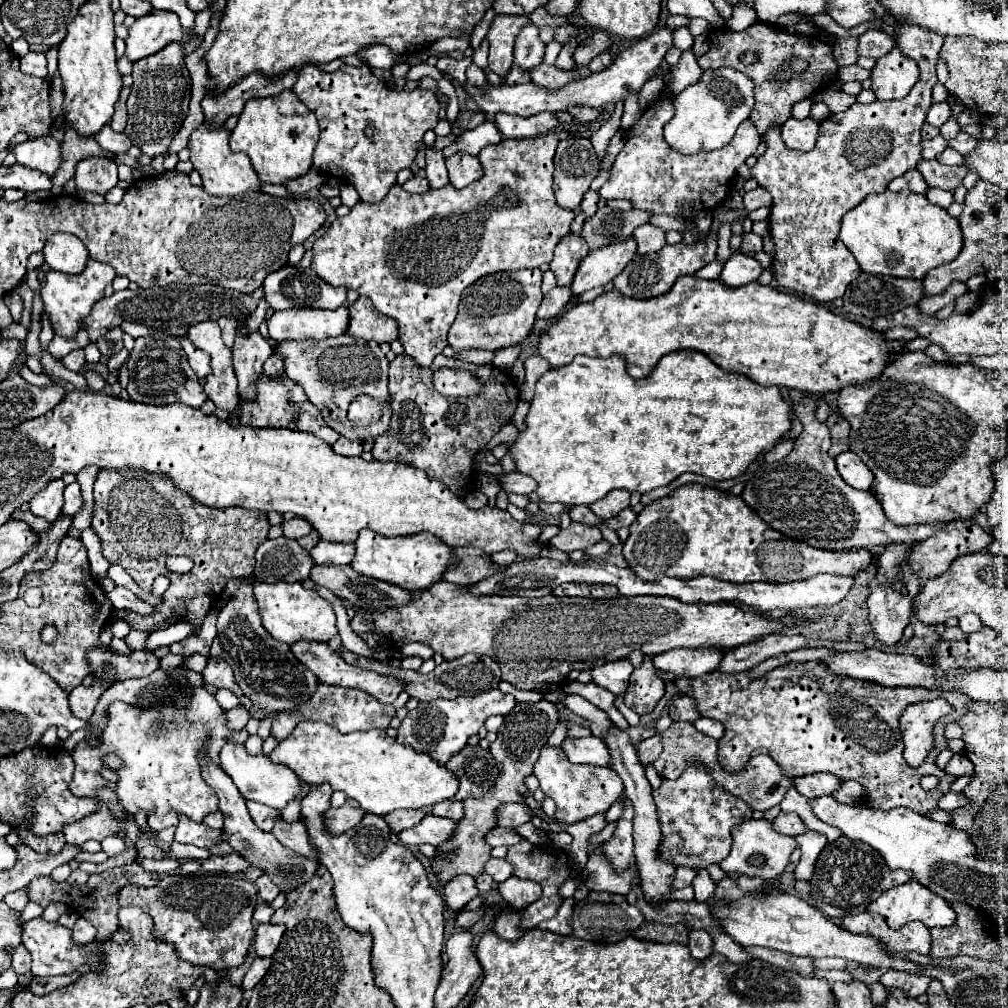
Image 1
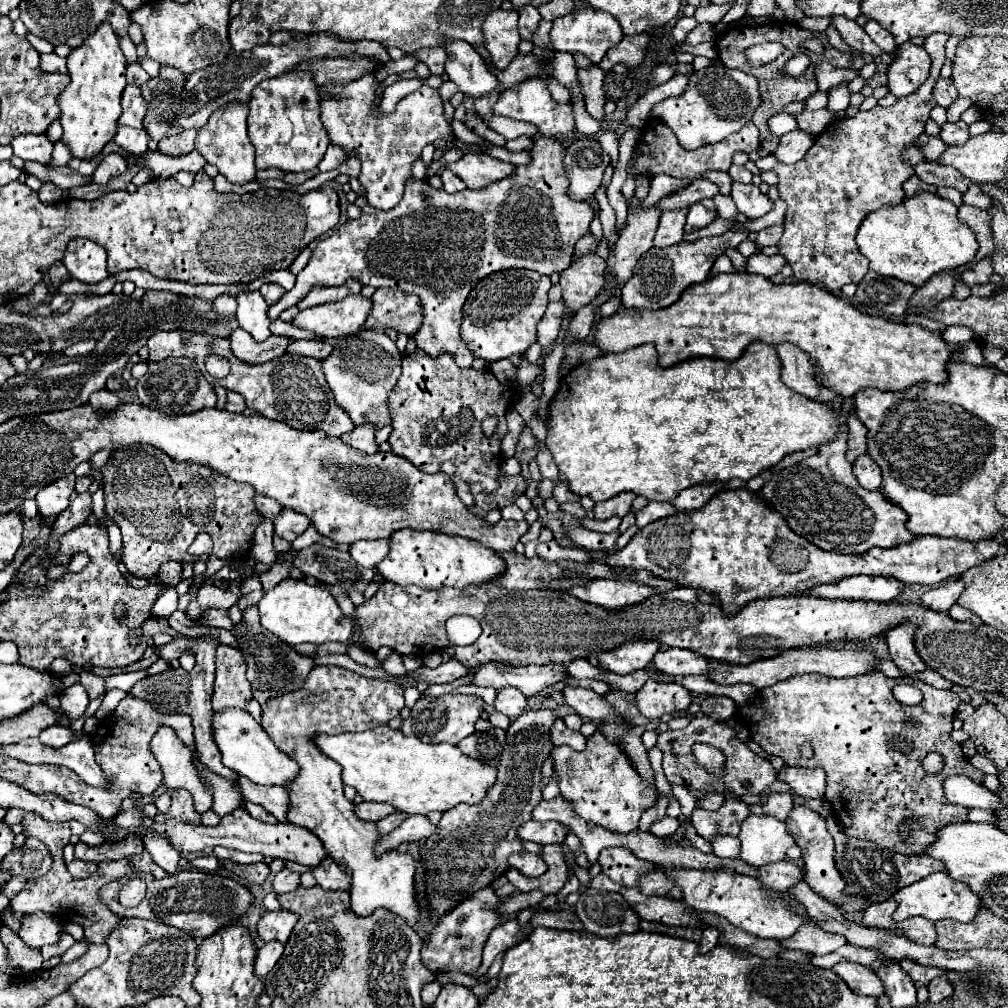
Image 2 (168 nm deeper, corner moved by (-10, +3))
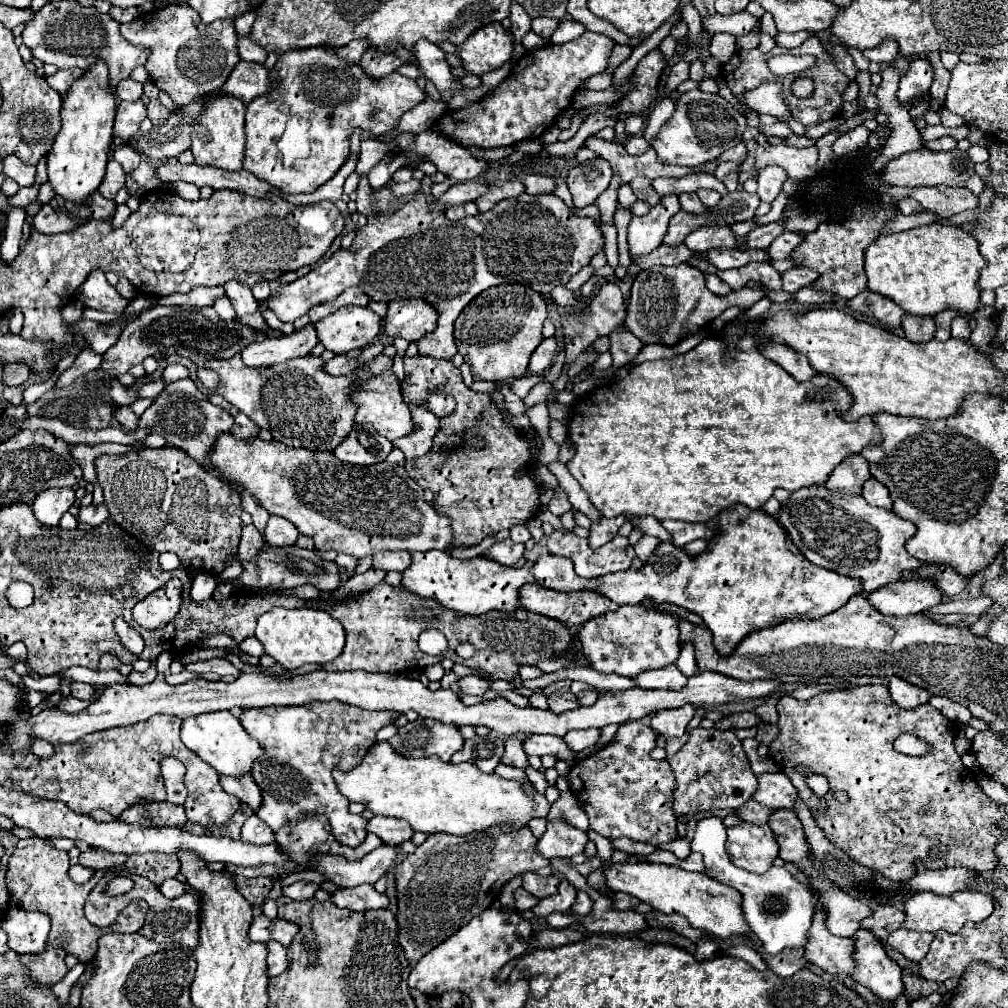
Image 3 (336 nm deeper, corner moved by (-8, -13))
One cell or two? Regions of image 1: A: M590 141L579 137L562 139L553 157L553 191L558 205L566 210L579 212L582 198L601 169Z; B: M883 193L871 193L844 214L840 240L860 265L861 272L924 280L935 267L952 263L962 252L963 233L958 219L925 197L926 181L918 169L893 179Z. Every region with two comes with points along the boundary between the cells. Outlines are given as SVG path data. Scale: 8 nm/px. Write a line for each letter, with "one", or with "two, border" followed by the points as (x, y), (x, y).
A: one
B: two, border (886, 188), (895, 191), (909, 189), (924, 194)

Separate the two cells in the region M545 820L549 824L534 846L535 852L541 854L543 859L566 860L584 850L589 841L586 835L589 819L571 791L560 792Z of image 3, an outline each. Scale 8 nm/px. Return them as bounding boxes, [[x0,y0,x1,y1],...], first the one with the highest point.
[[545,791,589,831],[534,821,589,861]]

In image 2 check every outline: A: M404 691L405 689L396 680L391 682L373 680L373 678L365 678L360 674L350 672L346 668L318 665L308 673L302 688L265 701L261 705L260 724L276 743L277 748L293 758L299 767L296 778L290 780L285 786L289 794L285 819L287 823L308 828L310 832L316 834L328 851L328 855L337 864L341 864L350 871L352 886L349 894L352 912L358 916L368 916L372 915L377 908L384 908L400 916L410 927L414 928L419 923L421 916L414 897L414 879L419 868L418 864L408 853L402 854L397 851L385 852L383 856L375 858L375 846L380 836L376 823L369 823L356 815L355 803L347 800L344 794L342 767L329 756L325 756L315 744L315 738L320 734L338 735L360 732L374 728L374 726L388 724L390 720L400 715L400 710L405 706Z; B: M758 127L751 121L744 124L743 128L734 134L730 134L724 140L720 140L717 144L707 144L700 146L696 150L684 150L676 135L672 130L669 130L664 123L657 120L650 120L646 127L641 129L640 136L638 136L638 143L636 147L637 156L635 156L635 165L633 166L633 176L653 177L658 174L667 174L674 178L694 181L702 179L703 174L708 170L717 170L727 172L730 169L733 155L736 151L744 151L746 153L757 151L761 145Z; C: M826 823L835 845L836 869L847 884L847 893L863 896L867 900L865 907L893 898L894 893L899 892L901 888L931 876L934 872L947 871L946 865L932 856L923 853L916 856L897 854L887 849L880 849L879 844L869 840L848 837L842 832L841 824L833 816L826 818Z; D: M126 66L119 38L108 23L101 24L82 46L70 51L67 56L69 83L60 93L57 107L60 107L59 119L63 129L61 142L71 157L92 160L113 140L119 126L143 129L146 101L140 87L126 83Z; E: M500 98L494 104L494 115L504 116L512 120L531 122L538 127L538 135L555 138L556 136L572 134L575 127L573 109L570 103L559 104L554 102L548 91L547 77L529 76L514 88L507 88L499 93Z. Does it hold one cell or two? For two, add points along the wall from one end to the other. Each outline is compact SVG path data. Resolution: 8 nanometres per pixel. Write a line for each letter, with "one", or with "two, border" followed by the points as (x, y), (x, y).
A: one
B: one
C: one
D: two, border (127, 84), (121, 91), (121, 111), (117, 119), (119, 125)
E: one

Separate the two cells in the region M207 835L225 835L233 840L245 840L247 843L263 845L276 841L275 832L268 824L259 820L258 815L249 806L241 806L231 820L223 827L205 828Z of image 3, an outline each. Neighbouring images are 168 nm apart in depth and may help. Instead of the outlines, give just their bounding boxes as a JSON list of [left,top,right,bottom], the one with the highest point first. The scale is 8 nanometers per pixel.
[[205,803,255,840],[241,814,276,845]]

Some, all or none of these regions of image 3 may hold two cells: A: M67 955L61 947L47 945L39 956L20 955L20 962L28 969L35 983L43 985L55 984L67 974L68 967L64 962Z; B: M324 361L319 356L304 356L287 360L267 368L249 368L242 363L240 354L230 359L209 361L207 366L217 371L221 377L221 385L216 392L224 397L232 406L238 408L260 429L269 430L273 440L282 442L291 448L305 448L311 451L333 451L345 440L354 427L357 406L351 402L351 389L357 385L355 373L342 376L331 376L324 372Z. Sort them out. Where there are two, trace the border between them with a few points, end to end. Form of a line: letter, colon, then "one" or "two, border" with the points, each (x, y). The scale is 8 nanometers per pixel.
A: one
B: one

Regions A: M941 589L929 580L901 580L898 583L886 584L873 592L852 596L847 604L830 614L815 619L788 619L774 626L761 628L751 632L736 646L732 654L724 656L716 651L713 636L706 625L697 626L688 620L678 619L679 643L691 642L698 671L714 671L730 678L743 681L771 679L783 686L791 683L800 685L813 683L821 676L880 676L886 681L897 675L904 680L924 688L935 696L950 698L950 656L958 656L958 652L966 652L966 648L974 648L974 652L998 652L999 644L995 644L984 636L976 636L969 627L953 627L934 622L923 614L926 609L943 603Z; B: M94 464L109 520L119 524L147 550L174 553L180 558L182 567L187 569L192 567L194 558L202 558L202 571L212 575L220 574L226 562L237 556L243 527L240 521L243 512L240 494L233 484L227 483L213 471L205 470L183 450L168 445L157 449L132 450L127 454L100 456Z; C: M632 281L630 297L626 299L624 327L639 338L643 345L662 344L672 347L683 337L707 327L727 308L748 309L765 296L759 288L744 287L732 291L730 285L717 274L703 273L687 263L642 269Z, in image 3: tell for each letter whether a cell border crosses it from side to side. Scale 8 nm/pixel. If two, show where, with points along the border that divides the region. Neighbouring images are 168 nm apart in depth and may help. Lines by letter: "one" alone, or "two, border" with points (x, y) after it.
A: two, border (865, 593), (864, 596), (869, 603), (885, 615), (902, 616), (909, 613), (922, 613)
B: one
C: two, border (705, 273), (705, 285), (712, 292), (718, 295), (726, 295), (733, 291)

